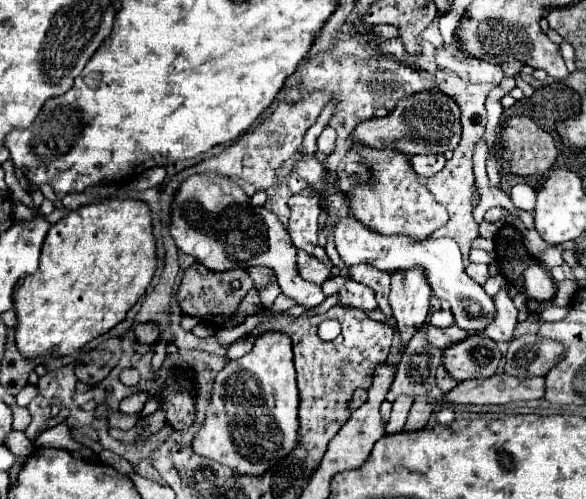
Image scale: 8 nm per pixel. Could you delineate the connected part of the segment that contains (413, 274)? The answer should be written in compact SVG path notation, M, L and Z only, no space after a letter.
M409 268L393 274L389 304L393 308L397 326L401 326L401 350L409 340L405 338L405 330L409 330L409 326L421 326L421 322L425 322L429 314L429 298L431 286L427 282L425 270Z

